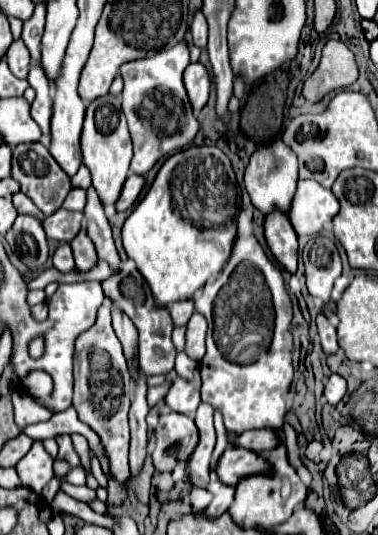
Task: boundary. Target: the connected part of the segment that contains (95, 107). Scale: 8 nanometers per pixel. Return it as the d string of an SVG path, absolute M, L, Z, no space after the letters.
M107 93L105 97L97 97L87 105L83 133L81 133L81 153L83 153L83 163L91 171L93 187L97 189L103 205L113 205L129 175L129 163L133 155L127 121L125 115L121 113L121 97Z

